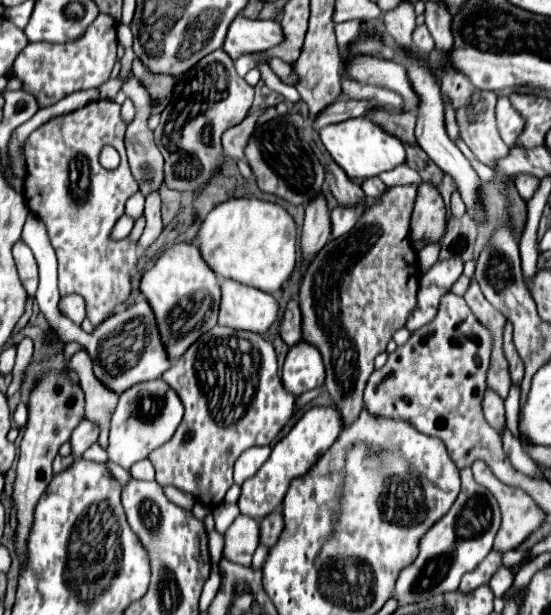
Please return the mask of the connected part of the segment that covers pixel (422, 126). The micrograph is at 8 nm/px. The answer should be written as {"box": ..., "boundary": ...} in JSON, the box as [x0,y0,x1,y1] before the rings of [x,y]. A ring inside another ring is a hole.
{"box":[407,64,487,224],"boundary":[[[409,64],[407,66],[409,78],[411,78],[411,86],[413,90],[419,94],[419,110],[417,110],[417,128],[415,128],[415,138],[417,144],[429,154],[429,158],[445,172],[449,174],[455,184],[457,184],[457,192],[461,194],[465,208],[467,208],[467,216],[475,222],[475,224],[485,224],[487,212],[483,206],[483,194],[481,194],[481,180],[477,176],[477,172],[473,170],[471,162],[461,154],[461,150],[453,144],[453,140],[447,136],[445,132],[445,122],[443,122],[443,96],[439,90],[439,82],[419,64]]]}

